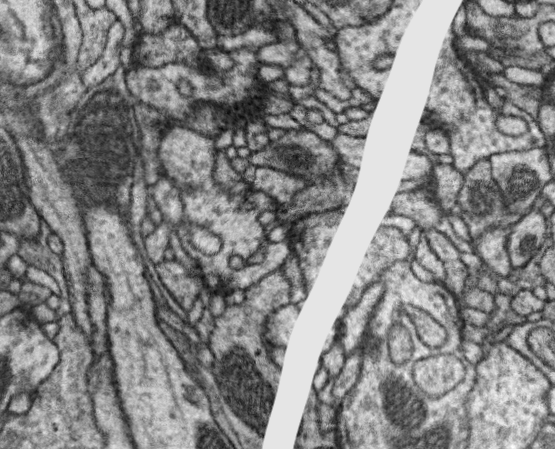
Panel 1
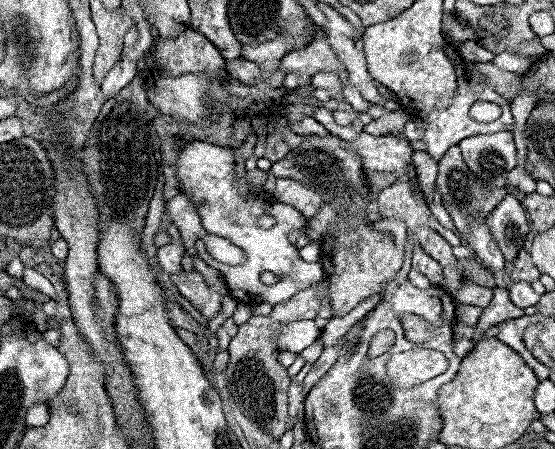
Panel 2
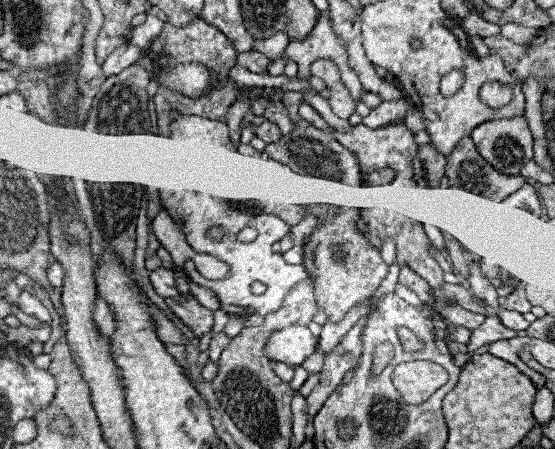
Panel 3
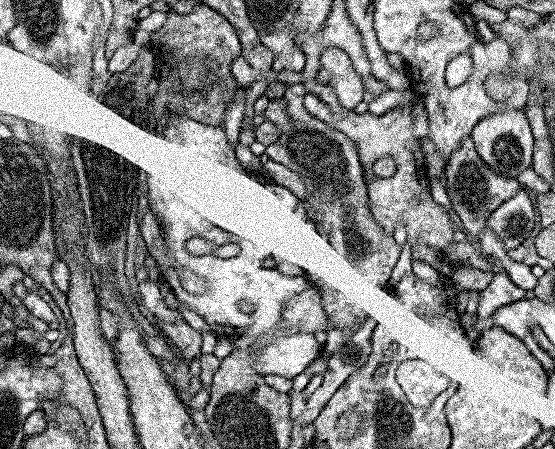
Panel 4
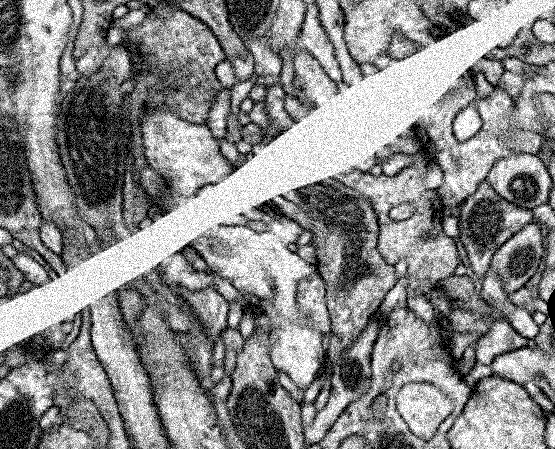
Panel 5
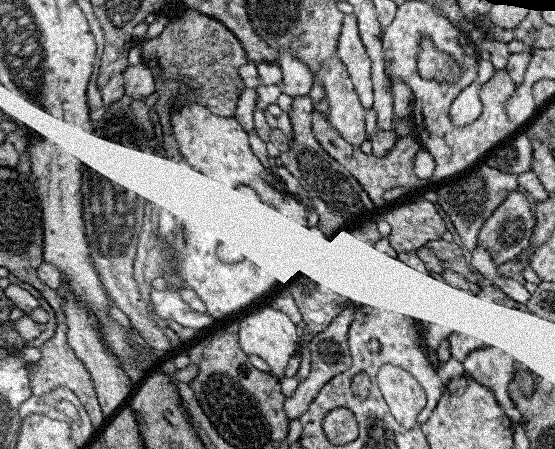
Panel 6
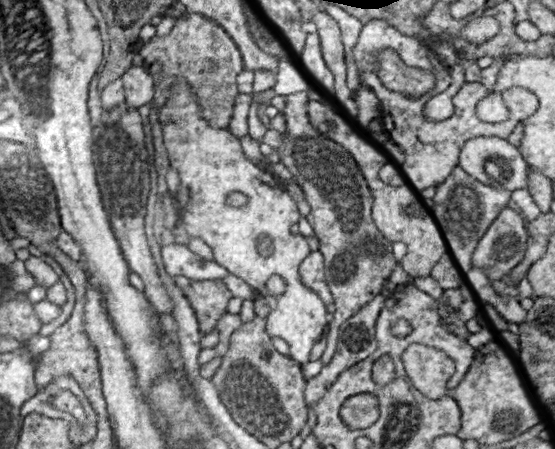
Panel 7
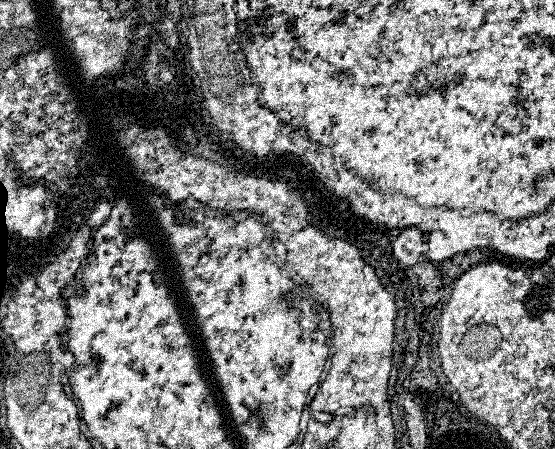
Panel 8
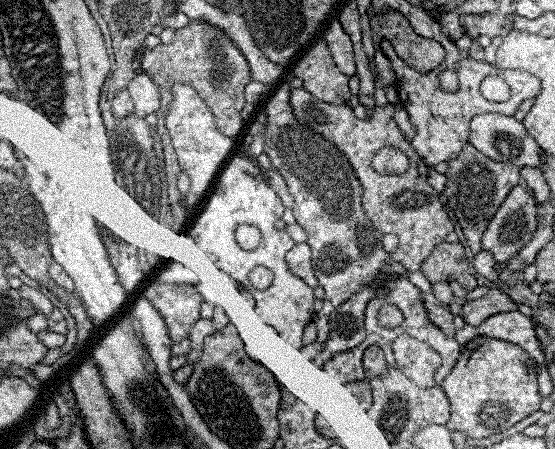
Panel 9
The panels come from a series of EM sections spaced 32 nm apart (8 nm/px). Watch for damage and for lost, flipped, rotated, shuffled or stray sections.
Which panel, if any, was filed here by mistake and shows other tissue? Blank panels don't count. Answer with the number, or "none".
8

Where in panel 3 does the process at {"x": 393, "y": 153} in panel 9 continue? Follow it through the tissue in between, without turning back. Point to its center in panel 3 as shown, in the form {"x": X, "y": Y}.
{"x": 380, "y": 177}

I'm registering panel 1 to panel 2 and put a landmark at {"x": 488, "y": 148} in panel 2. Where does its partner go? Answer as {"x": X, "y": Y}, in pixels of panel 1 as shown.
{"x": 520, "y": 164}

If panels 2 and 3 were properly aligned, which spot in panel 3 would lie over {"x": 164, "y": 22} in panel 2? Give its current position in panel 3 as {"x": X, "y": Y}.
{"x": 176, "y": 10}

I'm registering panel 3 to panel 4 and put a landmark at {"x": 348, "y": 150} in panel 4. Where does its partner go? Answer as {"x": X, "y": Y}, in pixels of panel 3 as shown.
{"x": 346, "y": 161}

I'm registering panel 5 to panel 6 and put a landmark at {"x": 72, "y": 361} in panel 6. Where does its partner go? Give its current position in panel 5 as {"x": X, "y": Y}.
{"x": 94, "y": 364}

